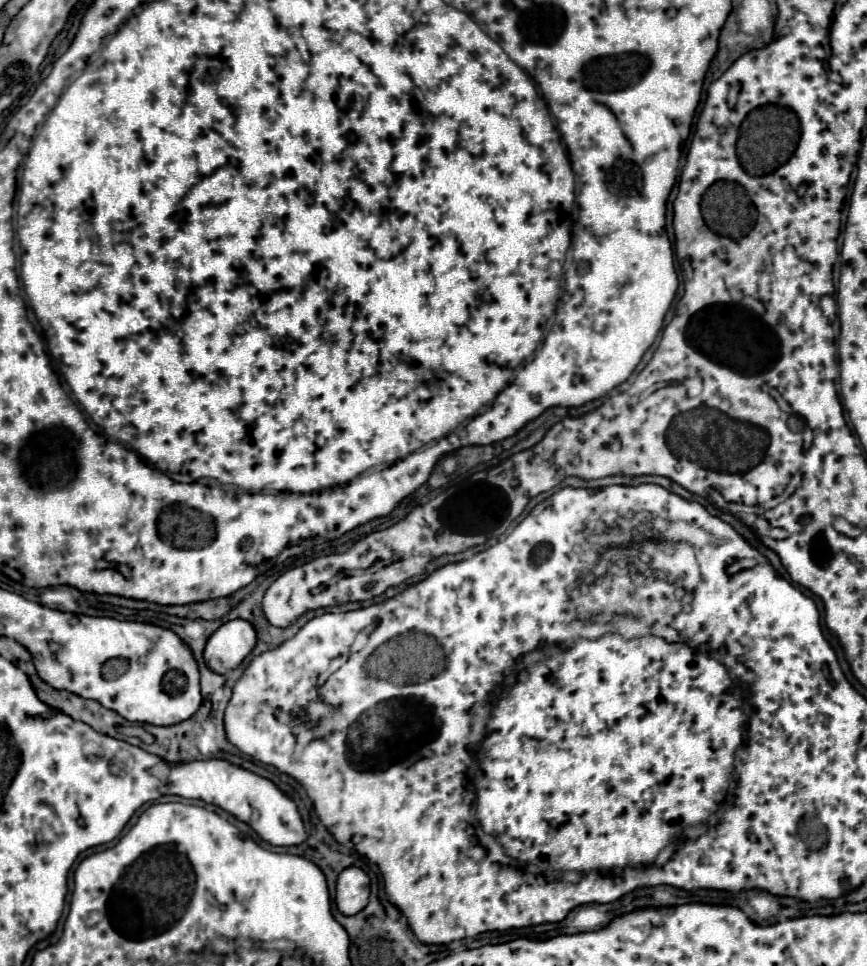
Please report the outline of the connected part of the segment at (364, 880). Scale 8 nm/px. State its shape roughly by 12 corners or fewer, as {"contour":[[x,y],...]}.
{"contour":[[358,867],[338,875],[336,907],[356,915],[368,905],[368,875]]}

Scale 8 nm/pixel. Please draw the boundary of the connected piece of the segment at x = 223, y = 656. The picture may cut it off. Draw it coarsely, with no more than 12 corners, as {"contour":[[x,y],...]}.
{"contour":[[244,619],[222,623],[206,641],[216,673],[236,669],[256,645]]}

